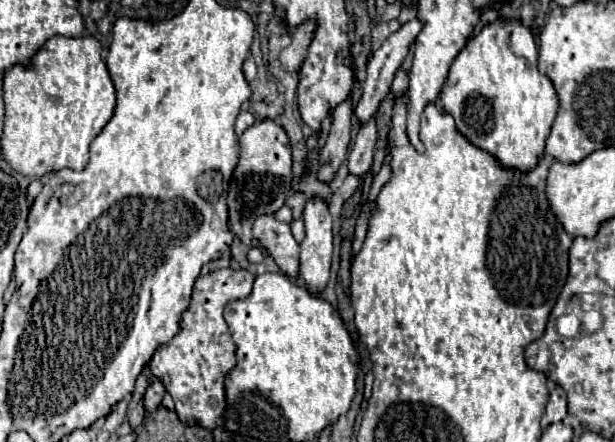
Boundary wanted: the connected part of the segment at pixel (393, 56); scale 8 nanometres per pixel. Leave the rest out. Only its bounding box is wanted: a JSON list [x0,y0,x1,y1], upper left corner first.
[355,18,423,124]

